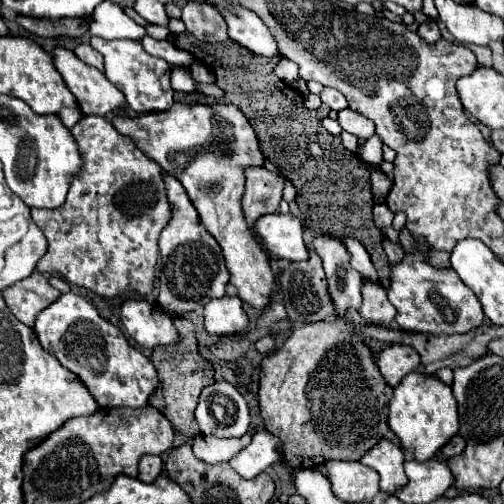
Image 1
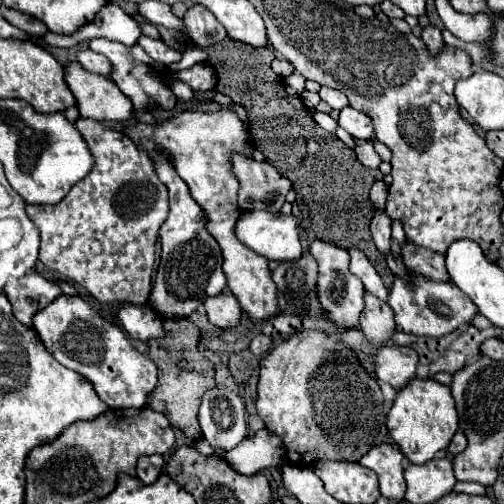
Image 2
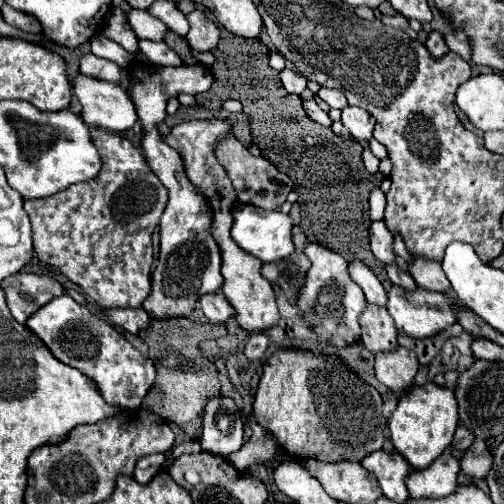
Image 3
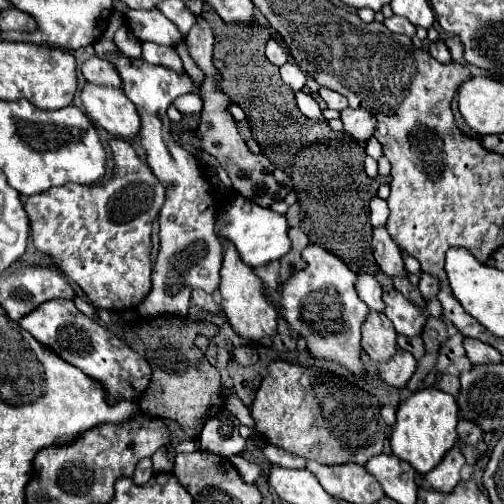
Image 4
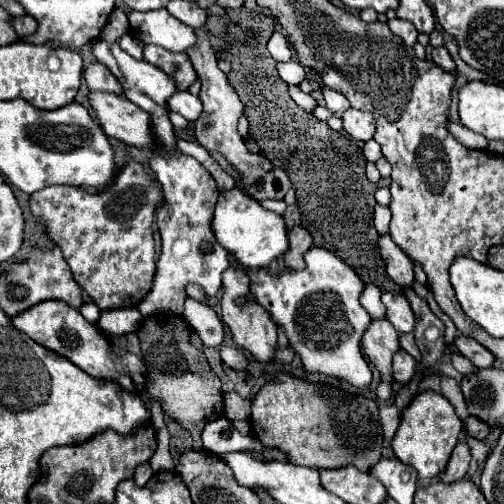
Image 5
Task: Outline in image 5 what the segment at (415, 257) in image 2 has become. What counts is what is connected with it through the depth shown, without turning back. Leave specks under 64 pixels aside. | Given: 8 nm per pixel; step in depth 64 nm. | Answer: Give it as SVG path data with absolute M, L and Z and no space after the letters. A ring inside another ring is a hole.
M428 298L428 306L430 310L440 319L445 325L445 342L452 344L457 333L457 328L453 321L440 309L440 306L434 302L434 298Z

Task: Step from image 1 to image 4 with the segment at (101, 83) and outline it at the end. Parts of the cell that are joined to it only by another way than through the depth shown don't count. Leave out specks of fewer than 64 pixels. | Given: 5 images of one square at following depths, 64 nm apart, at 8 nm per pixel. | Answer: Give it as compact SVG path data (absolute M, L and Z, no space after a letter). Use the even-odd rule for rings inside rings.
M86 84L80 96L84 102L84 112L108 134L130 140L140 136L140 114L122 90Z

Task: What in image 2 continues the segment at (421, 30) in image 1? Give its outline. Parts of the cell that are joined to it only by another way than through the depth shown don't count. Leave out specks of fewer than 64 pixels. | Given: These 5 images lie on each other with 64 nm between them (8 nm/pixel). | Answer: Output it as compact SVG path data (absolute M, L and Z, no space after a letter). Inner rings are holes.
M426 26L426 28L422 30L422 40L424 40L424 44L428 46L428 50L430 50L432 56L440 54L440 50L444 48L442 34L440 34L440 30L438 30L436 26Z

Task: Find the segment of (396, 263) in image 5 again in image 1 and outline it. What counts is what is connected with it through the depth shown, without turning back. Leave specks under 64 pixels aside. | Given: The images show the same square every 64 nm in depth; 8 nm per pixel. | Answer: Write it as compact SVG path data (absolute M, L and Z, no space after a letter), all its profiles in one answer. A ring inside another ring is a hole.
M376 204L374 206L374 224L382 234L382 240L386 238L386 228L392 224L392 218L394 218L394 214L388 210L386 204Z

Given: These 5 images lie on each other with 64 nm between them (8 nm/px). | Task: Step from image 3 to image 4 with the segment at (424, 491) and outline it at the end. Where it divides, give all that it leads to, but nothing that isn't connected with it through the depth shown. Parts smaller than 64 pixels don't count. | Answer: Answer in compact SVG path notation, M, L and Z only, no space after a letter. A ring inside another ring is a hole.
M454 446L448 456L444 456L444 460L440 462L438 468L434 468L432 474L424 476L430 488L436 488L440 492L450 492L458 480L460 480L460 470L466 464L466 458L462 456L462 450L458 446Z

